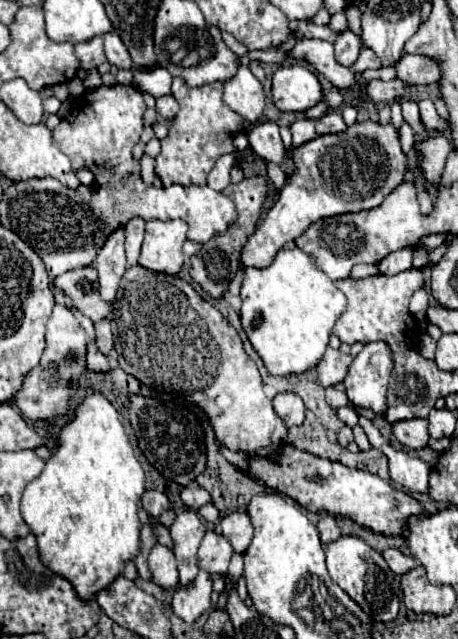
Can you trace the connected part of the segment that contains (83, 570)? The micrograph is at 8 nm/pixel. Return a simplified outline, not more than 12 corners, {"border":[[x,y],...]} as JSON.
{"border":[[85,396],[21,514],[81,600],[139,554],[143,468]]}

